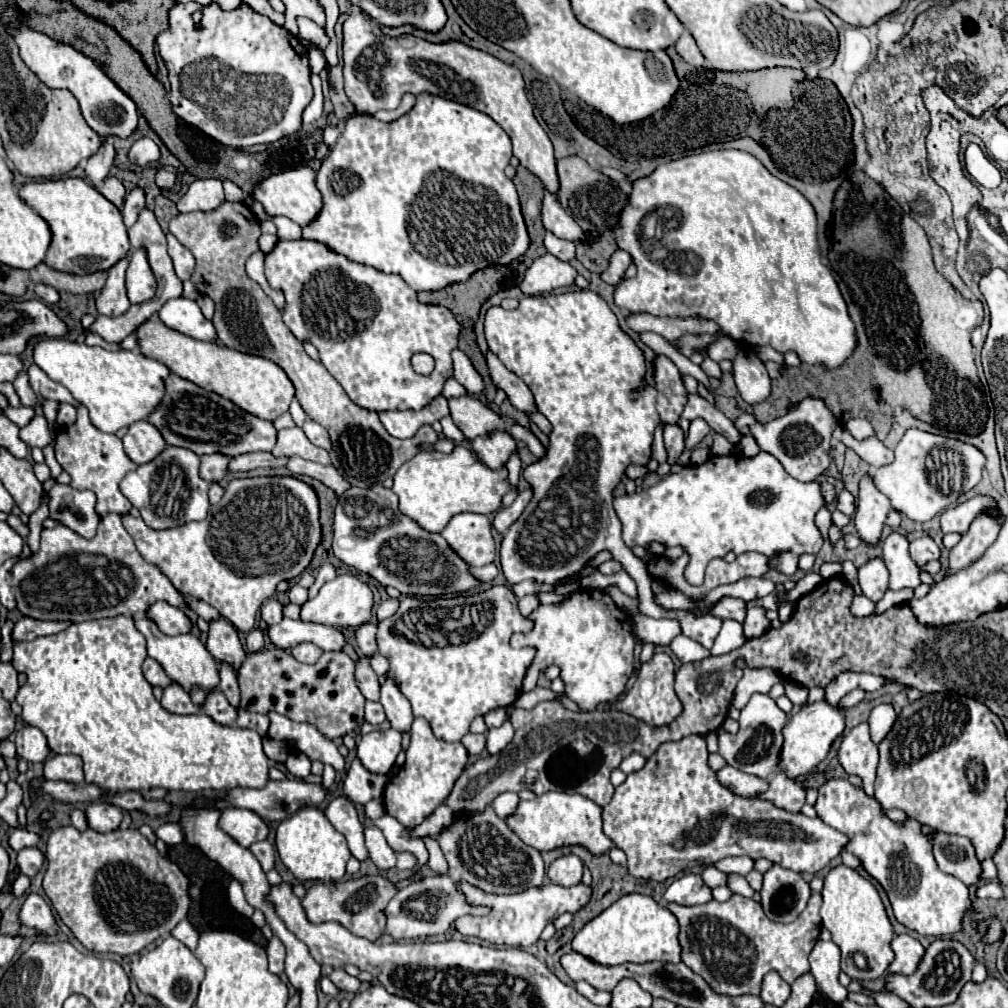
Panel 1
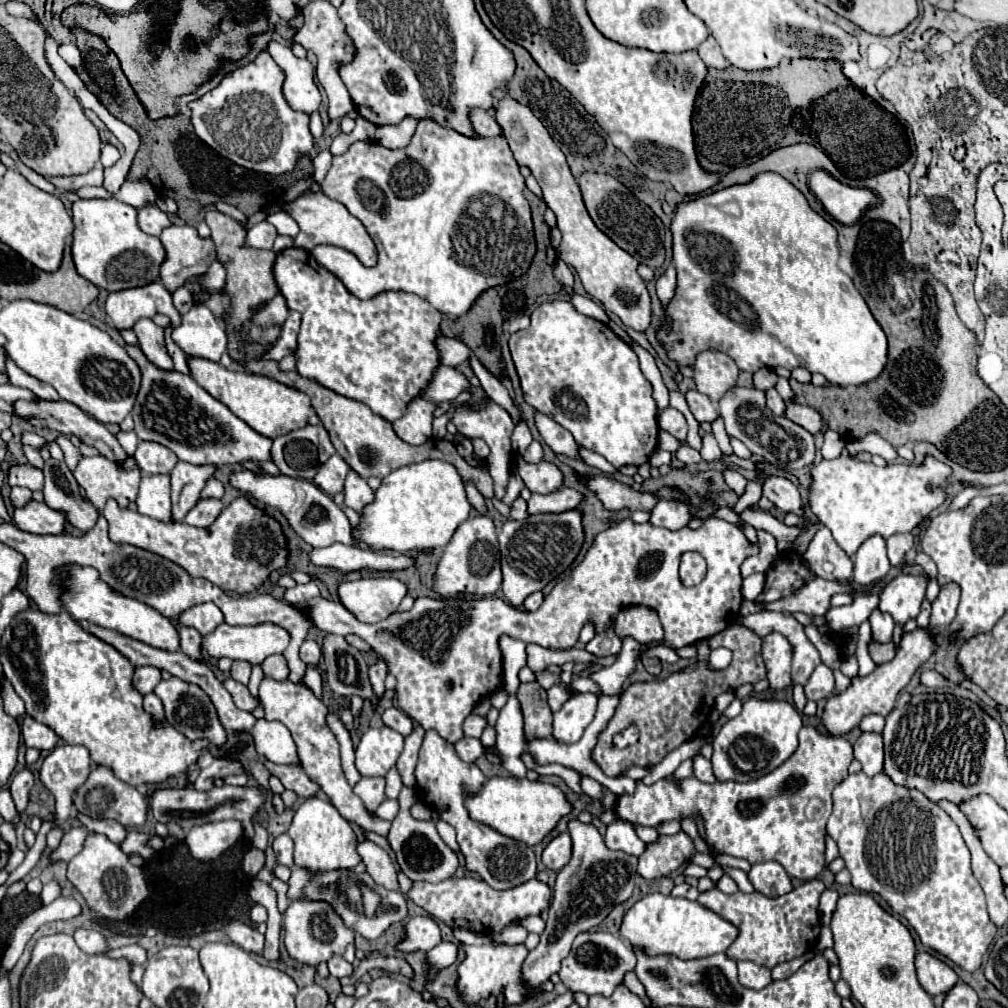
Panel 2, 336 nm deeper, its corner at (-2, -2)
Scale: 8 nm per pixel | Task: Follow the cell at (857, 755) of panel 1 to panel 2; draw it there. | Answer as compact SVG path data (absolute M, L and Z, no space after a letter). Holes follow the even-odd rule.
M862 733L854 743L854 757L862 763L862 771L868 777L874 777L882 771L882 735L876 733Z

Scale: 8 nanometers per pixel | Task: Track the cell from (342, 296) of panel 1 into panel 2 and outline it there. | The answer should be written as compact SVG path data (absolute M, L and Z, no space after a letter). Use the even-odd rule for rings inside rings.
M288 247L276 255L274 279L288 303L288 309L302 313L302 329L296 349L298 373L302 377L314 379L320 385L336 391L338 395L366 403L376 415L384 417L386 421L400 419L408 403L430 385L440 365L436 339L440 337L442 313L436 311L426 299L404 291L382 291L380 295L366 301L356 299L336 275L332 275L318 261L314 261L310 251L298 247ZM386 333L394 335L392 343L380 341L380 335Z

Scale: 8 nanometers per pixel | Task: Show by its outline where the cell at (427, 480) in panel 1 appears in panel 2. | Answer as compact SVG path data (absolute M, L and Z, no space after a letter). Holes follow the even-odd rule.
M426 459L400 467L382 479L376 501L364 507L362 525L354 531L354 539L396 551L444 547L456 527L470 517L470 509L472 505L466 499L464 481L456 467L438 459Z

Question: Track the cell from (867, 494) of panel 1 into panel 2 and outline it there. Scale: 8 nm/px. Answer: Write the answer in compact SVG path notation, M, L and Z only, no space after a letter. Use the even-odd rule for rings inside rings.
M882 535L868 537L854 555L854 581L868 585L884 577L890 569L886 555L886 539Z

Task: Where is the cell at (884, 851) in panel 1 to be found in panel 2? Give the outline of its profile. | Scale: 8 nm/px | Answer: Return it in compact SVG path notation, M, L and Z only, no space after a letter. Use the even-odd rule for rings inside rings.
M864 771L848 775L836 785L832 799L834 811L828 819L828 835L838 843L840 857L852 873L852 885L866 893L878 893L894 913L902 915L916 929L926 947L942 953L966 971L976 971L998 927L992 923L982 887L972 875L970 851L946 811L916 789L896 787L884 773L876 777L866 777Z

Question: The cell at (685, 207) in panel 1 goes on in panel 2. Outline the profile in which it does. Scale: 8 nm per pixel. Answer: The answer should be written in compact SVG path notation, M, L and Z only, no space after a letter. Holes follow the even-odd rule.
M764 171L756 177L752 177L752 181L748 181L748 183L730 185L730 187L718 189L710 195L696 197L688 203L680 203L674 211L670 231L672 231L672 259L674 259L674 267L678 271L678 283L676 283L676 295L664 307L662 327L656 331L656 337L664 345L668 357L678 367L692 365L696 361L696 355L700 355L700 351L724 351L728 357L734 359L734 363L742 371L754 373L760 367L774 369L778 365L786 367L786 369L804 367L810 373L816 371L816 373L824 375L830 383L836 383L836 385L862 385L862 383L872 381L884 369L884 365L886 365L886 335L884 335L882 327L876 323L876 319L872 317L862 295L856 291L852 279L838 267L840 253L838 253L836 229L822 215L818 215L810 207L810 203L802 195L802 191L796 189L782 175Z

